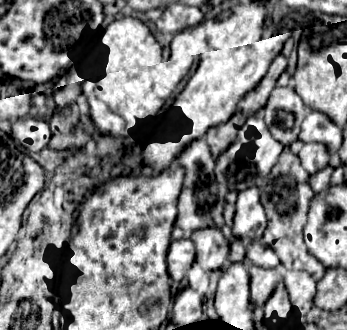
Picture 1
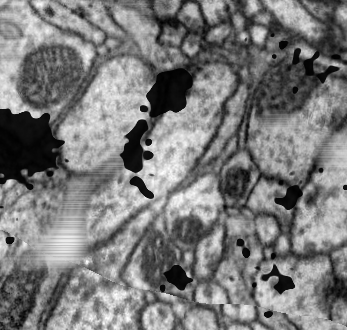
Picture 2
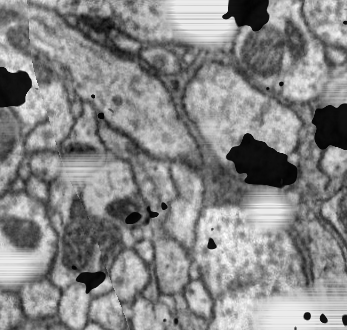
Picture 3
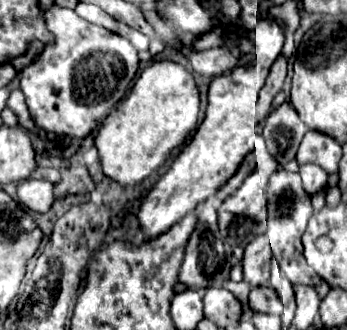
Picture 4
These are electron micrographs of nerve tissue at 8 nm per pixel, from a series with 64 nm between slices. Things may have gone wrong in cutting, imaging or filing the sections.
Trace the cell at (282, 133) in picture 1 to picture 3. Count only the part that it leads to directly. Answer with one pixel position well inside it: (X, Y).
(82, 152)

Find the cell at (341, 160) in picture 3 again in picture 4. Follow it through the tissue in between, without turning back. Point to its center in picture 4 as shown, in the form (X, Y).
(36, 195)

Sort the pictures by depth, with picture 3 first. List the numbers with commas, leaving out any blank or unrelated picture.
3, 1, 4, 2

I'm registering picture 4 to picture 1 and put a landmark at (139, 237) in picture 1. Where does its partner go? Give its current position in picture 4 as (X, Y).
(146, 291)

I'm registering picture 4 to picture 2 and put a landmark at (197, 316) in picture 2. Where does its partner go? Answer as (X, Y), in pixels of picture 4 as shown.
(222, 306)

